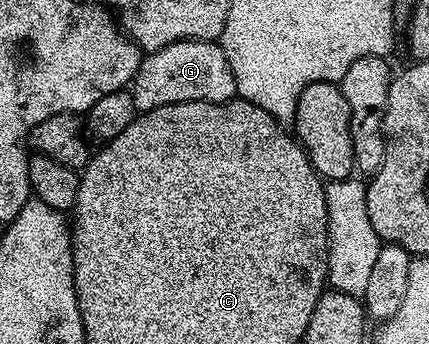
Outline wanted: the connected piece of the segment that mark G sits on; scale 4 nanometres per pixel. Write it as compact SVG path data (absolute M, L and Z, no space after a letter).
M175 41L161 49L153 49L141 60L136 76L130 82L130 92L137 110L141 113L154 107L166 107L174 103L190 103L191 101L209 101L222 103L233 100L237 96L234 83L234 71L230 71L230 63L216 41Z

